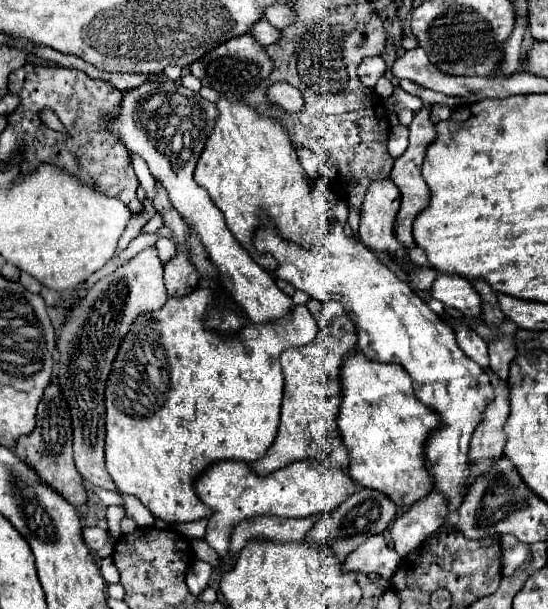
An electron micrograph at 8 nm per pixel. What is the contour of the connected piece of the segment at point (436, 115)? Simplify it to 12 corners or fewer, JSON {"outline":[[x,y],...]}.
{"outline":[[432,105],[430,121],[444,121],[450,117],[450,107]]}

